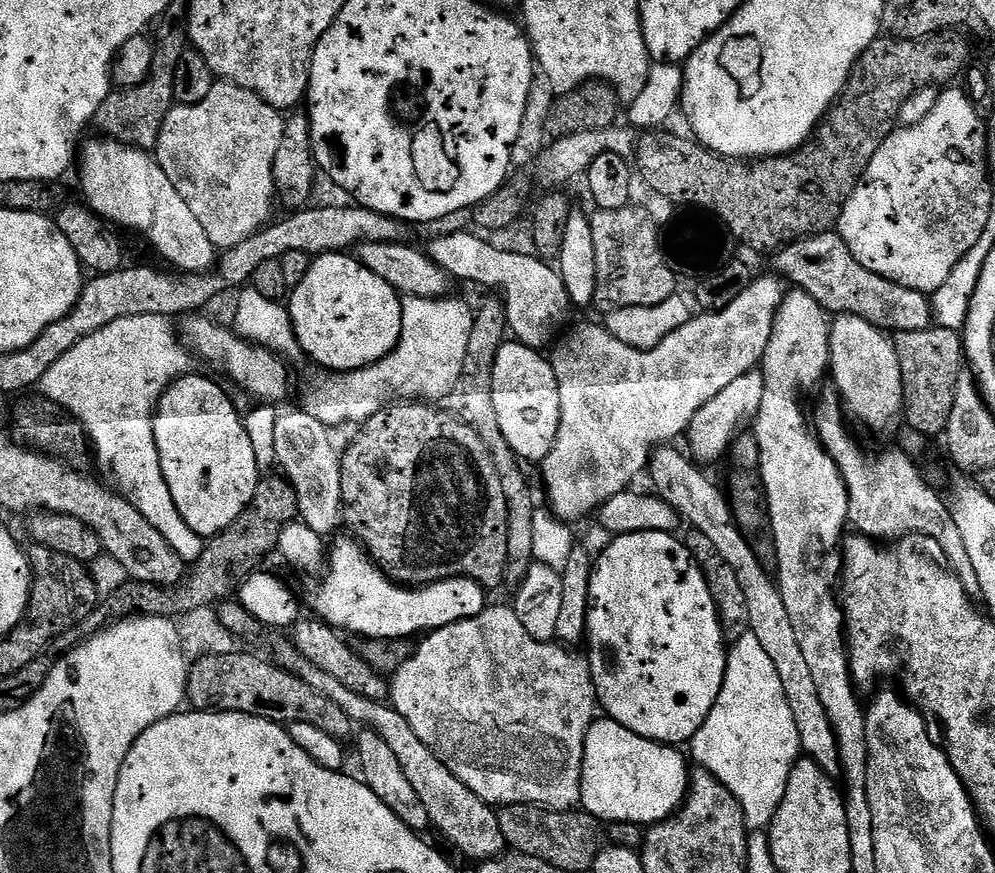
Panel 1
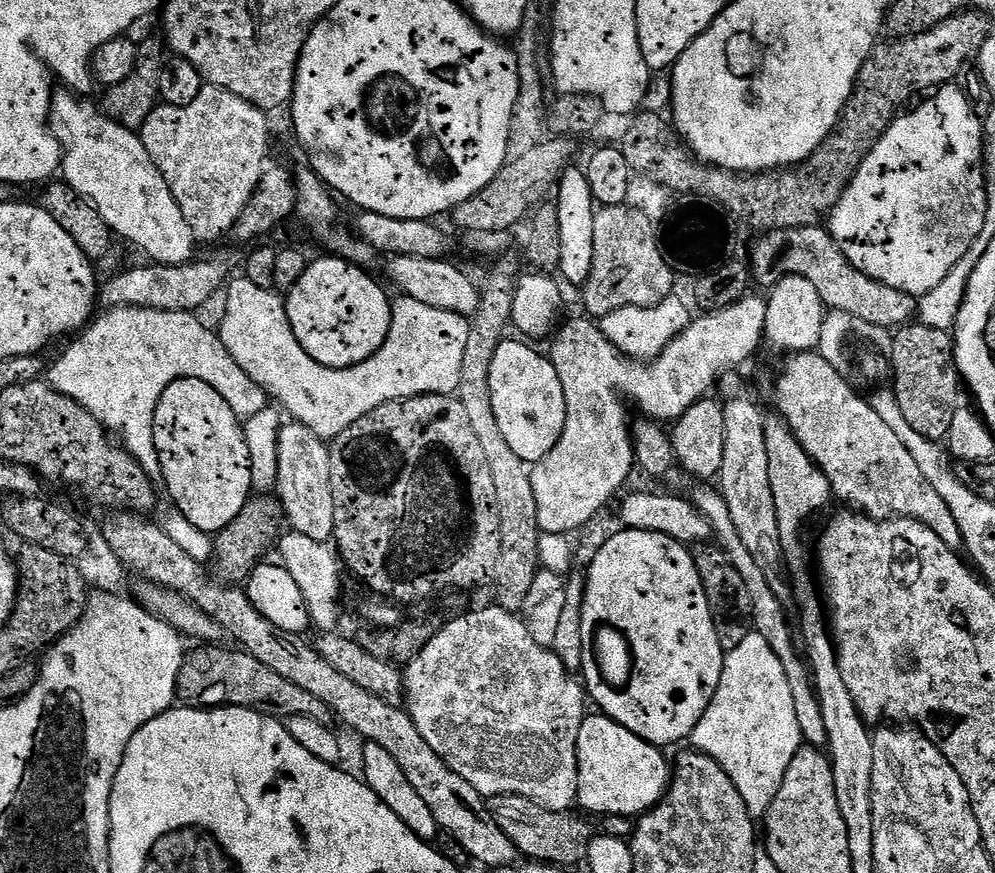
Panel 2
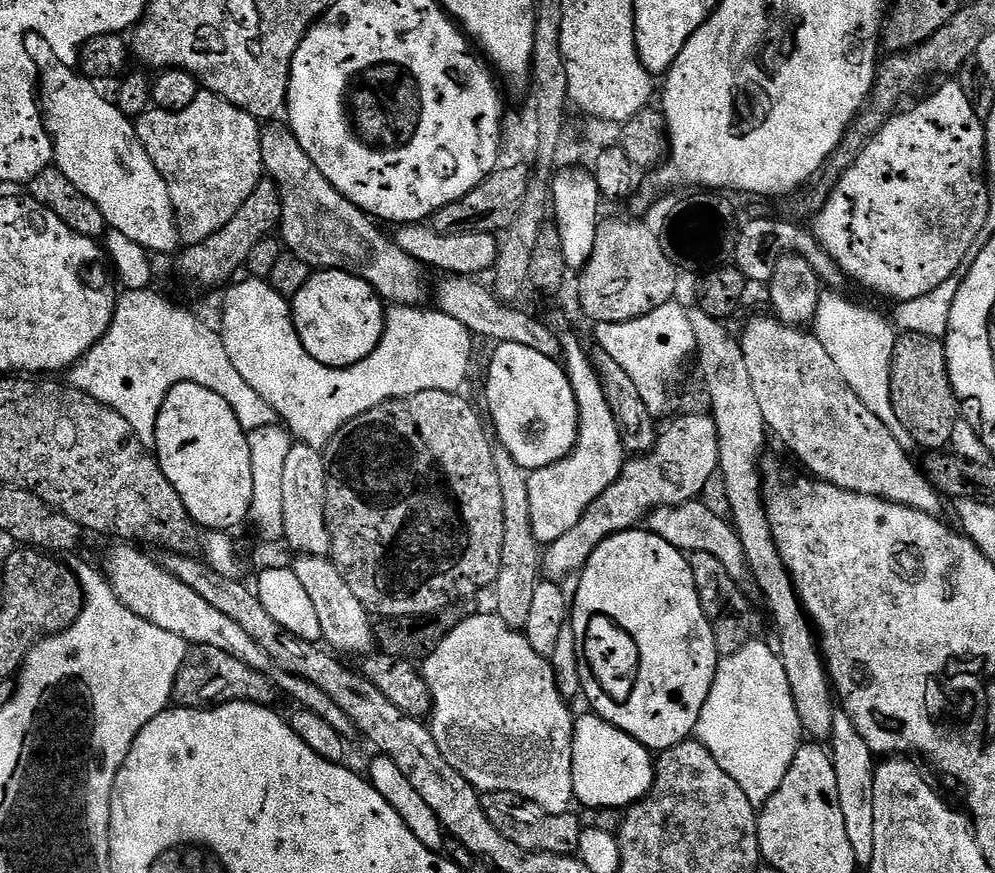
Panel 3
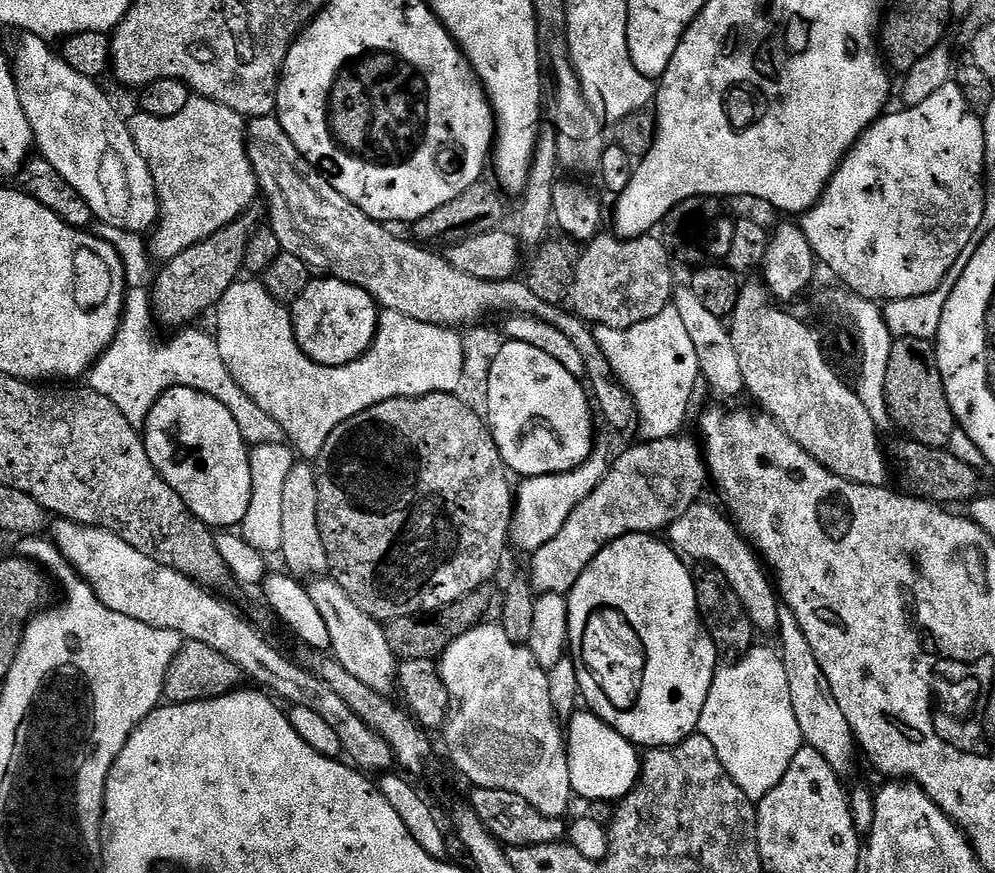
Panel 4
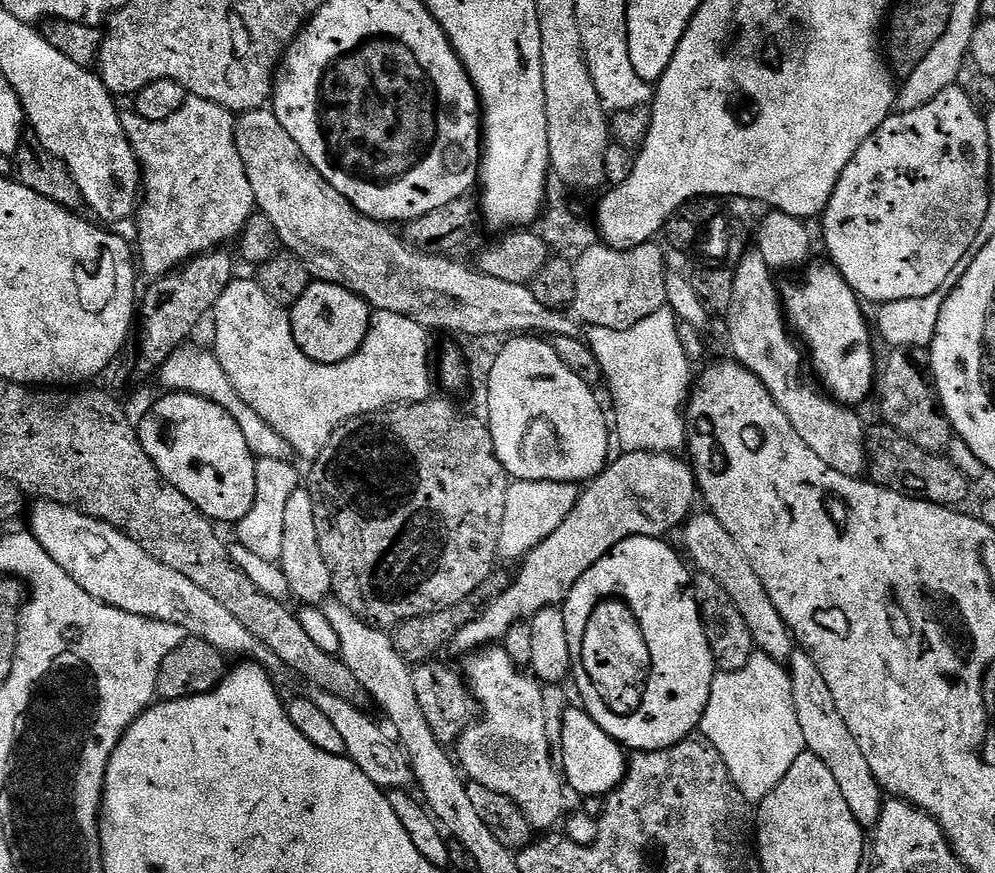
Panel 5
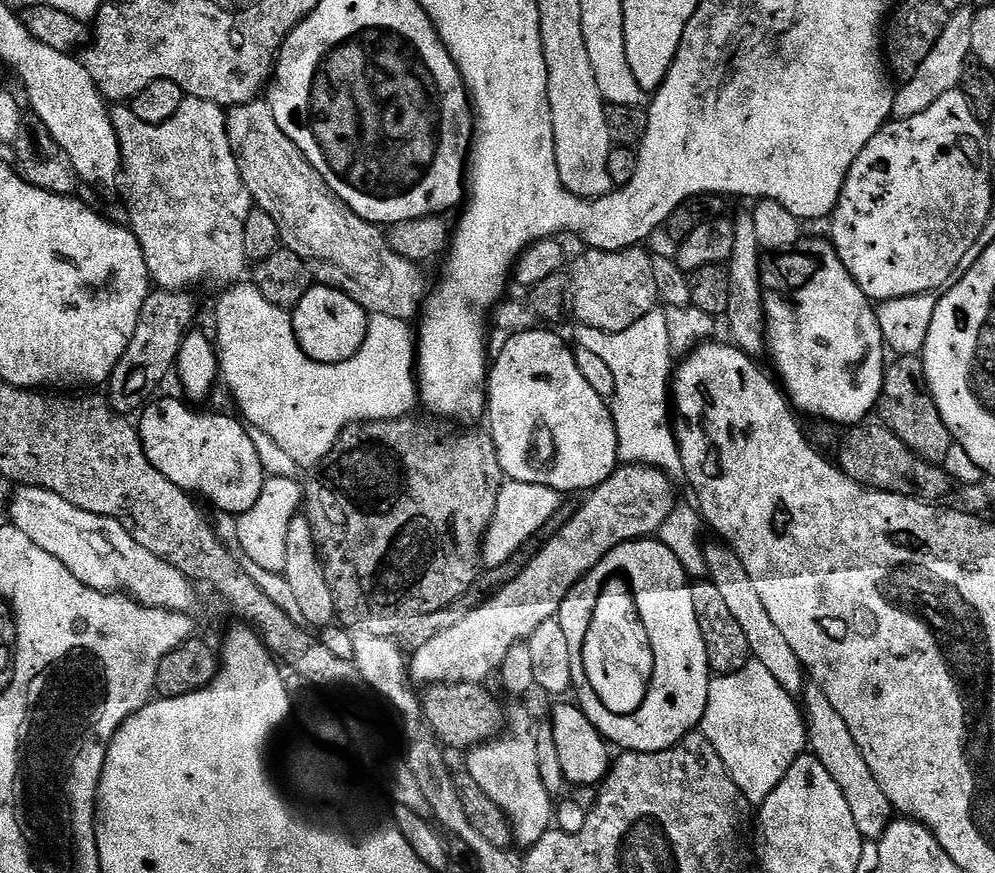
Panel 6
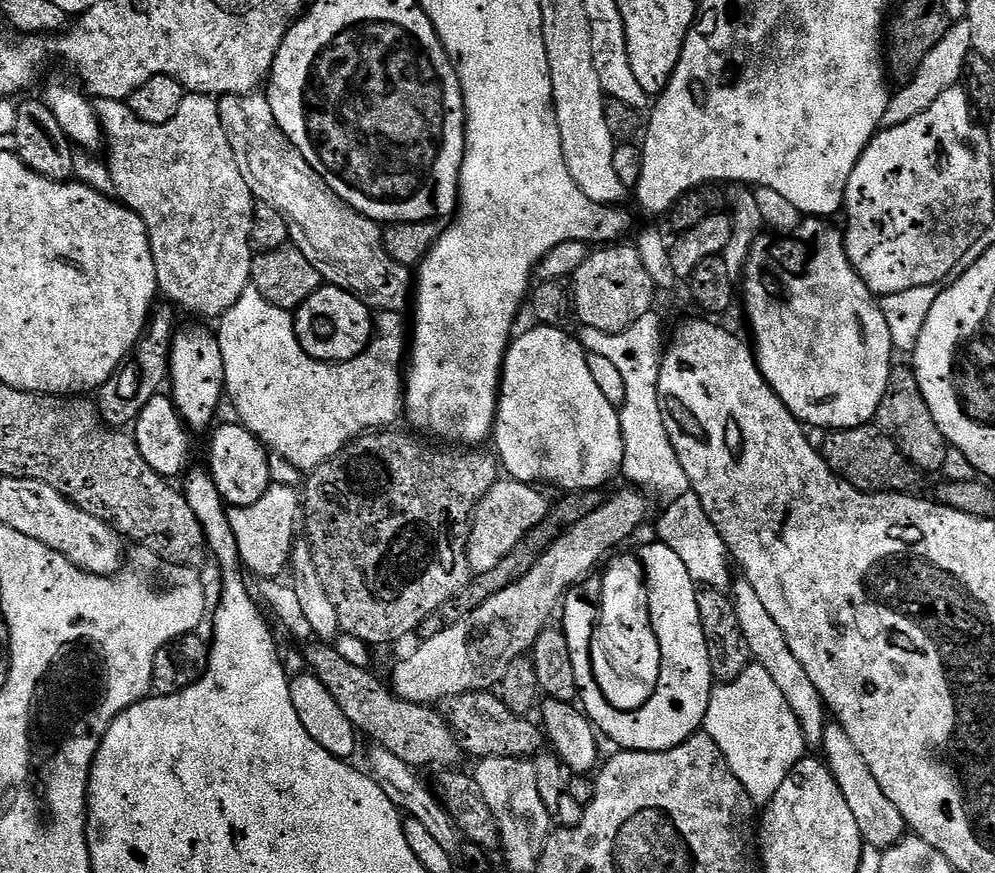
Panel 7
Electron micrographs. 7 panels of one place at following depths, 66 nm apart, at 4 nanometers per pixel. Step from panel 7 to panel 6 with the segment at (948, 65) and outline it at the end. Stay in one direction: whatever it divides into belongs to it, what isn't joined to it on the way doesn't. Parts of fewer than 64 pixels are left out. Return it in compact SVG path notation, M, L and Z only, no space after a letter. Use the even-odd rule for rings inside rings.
M965 6L951 13L946 22L946 30L942 30L942 38L934 42L934 50L926 54L926 62L918 66L918 74L914 78L903 81L895 89L892 97L892 116L897 120L914 118L914 114L922 114L922 110L930 110L942 94L957 91L960 87L960 79L964 73L964 67L970 62L972 51L970 50L970 30L974 27L974 11Z

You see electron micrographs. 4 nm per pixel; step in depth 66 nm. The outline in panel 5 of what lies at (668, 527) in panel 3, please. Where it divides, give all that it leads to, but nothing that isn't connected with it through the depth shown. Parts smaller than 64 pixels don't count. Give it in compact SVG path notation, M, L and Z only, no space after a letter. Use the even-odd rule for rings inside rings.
M712 513L697 514L691 515L682 528L684 546L693 560L691 563L694 566L696 564L703 575L714 578L714 582L718 582L718 586L722 586L726 594L730 594L734 606L738 606L738 614L742 614L742 618L746 618L746 626L750 626L756 648L774 660L788 661L794 651L792 631L788 629L786 622L782 622L782 614L774 610L774 602L770 602L770 594L766 594L762 578L754 574L754 566L750 565L749 558L739 549L738 542L730 537L726 528Z

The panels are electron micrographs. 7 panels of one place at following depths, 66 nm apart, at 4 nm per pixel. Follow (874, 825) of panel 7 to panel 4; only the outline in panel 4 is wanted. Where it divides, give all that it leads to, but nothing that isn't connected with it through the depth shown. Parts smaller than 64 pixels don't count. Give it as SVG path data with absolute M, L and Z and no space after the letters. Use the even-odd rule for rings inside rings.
M783 606L778 610L779 636L778 651L782 658L782 666L786 666L786 679L790 686L790 706L794 706L794 718L798 718L798 730L802 730L804 743L807 747L818 750L818 754L822 754L822 758L830 762L833 770L841 774L847 773L848 755L852 751L855 753L858 748L856 738L850 730L850 722L846 722L846 714L842 714L842 709L838 707L834 690L830 690L830 682L826 682L826 674L822 674L822 666L818 666L818 658L814 658L814 649L810 646L806 634L802 634L802 626L798 626L798 618L794 618L792 611Z

